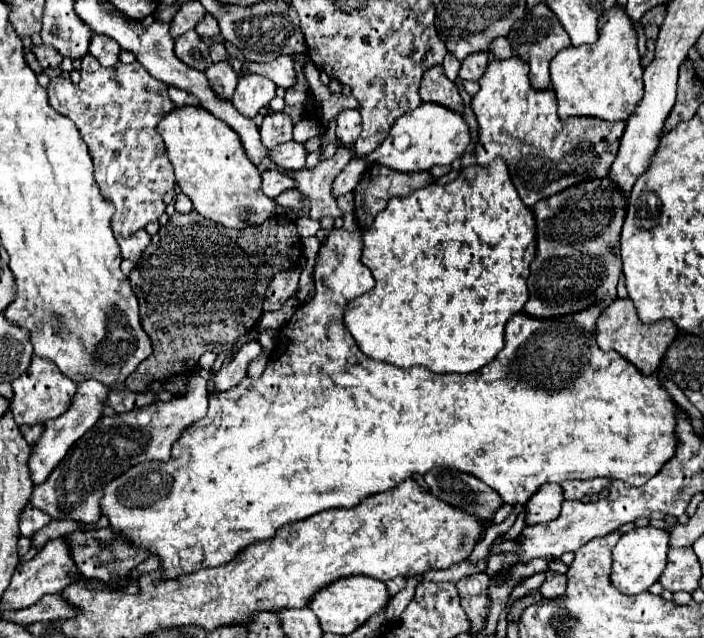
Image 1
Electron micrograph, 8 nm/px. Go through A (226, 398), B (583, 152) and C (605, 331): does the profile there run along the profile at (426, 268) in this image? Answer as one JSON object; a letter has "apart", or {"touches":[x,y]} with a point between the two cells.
{"A":{"touches":[413,365]},"B":{"touches":[509,178]},"C":"apart"}

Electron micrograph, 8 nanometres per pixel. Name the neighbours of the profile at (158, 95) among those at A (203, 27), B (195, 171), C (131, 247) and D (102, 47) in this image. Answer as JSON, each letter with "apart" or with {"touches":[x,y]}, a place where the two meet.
{"A":"apart","B":{"touches":[165,145]},"C":{"touches":[130,235]},"D":{"touches":[100,62]}}

